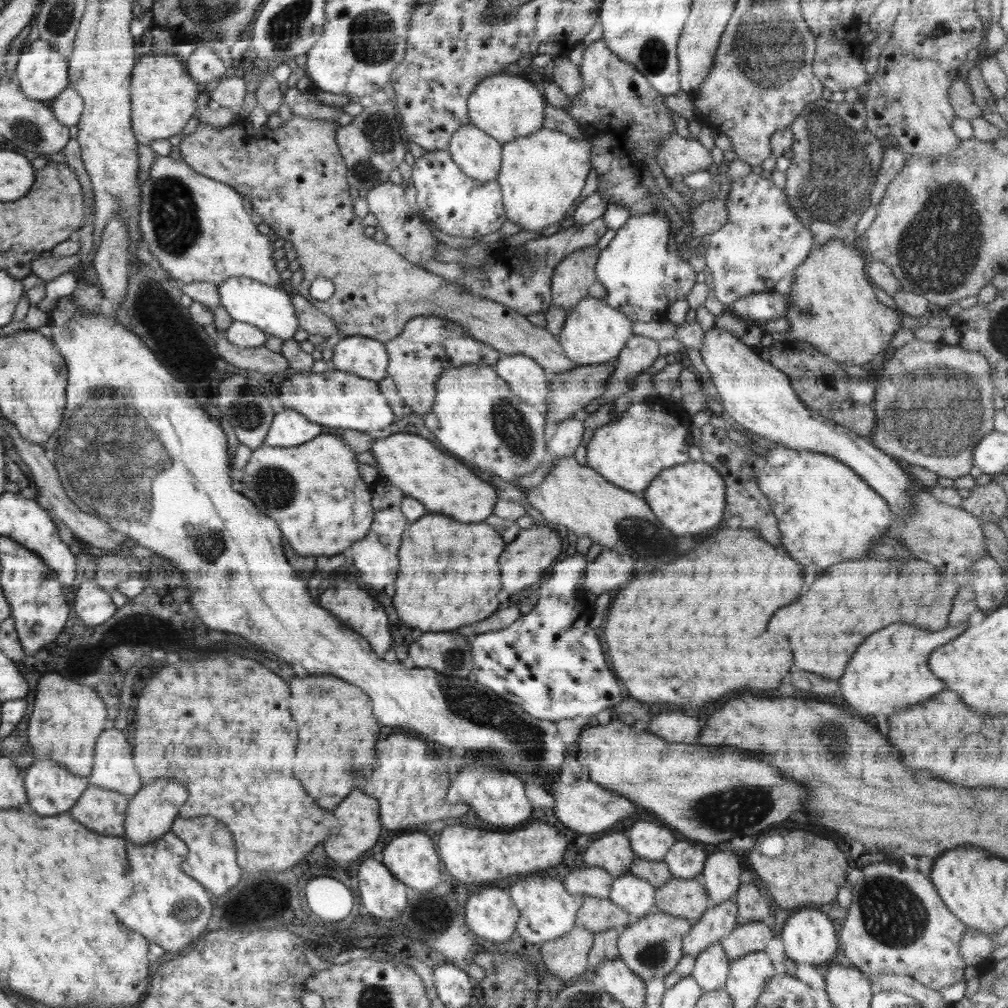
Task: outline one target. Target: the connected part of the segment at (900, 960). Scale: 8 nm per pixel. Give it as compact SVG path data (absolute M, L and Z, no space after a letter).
M896 861L895 864L870 864L862 870L862 878L852 888L852 904L837 937L846 958L862 973L870 974L870 977L872 974L902 975L905 979L911 977L924 987L942 991L964 979L967 964L960 954L959 942L966 930L968 928L948 911L929 876Z

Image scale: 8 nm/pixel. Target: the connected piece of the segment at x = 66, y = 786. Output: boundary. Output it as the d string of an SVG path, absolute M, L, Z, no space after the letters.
M52 759L33 762L25 770L24 780L30 806L42 816L70 810L90 785L86 777L71 773Z

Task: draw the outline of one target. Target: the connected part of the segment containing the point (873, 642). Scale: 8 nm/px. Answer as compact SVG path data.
M978 609L966 622L946 625L942 630L929 631L910 624L890 624L888 628L868 636L864 644L856 650L850 664L840 678L840 690L848 704L858 708L862 717L872 720L879 714L890 716L892 712L914 706L931 699L944 690L944 682L934 676L928 666L928 659L936 648L948 644L969 626L980 624L986 612Z

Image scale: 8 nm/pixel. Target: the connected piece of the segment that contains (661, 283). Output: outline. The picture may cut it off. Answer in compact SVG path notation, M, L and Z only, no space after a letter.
M662 213L631 216L626 224L616 231L616 235L598 257L595 275L606 288L604 301L608 306L625 314L633 323L665 320L666 310L670 304L685 299L697 283L696 274L686 260L686 255L670 252L668 249L669 223Z

